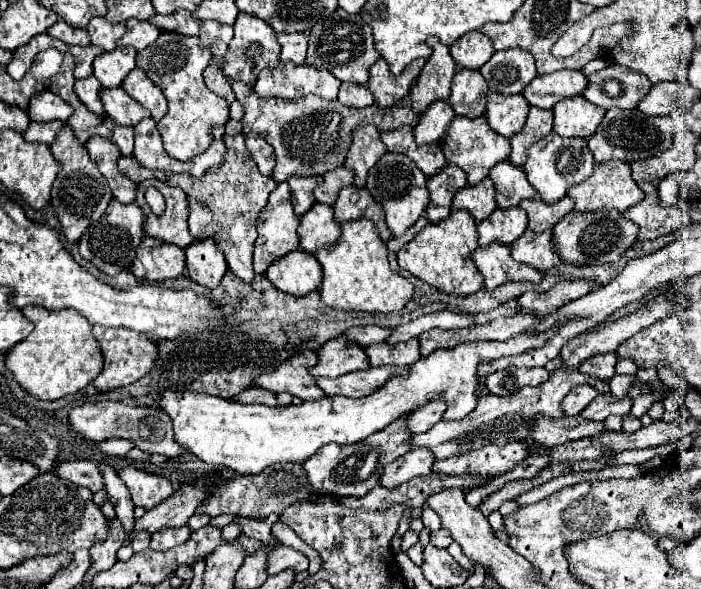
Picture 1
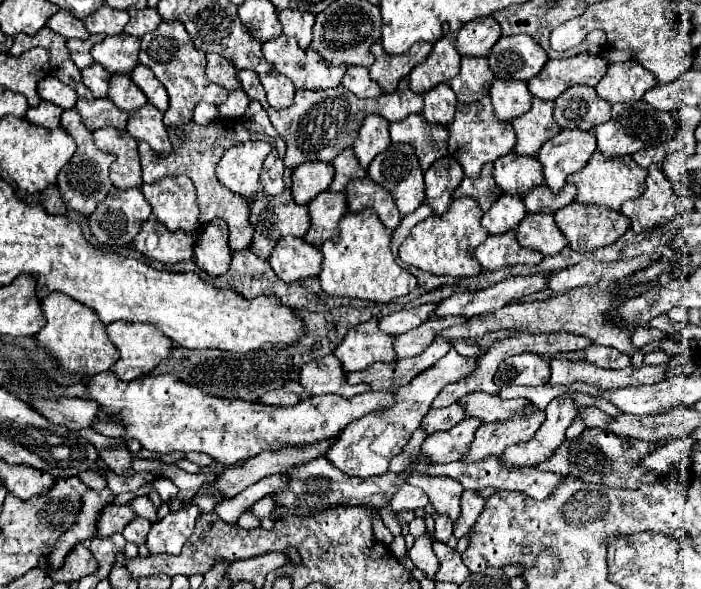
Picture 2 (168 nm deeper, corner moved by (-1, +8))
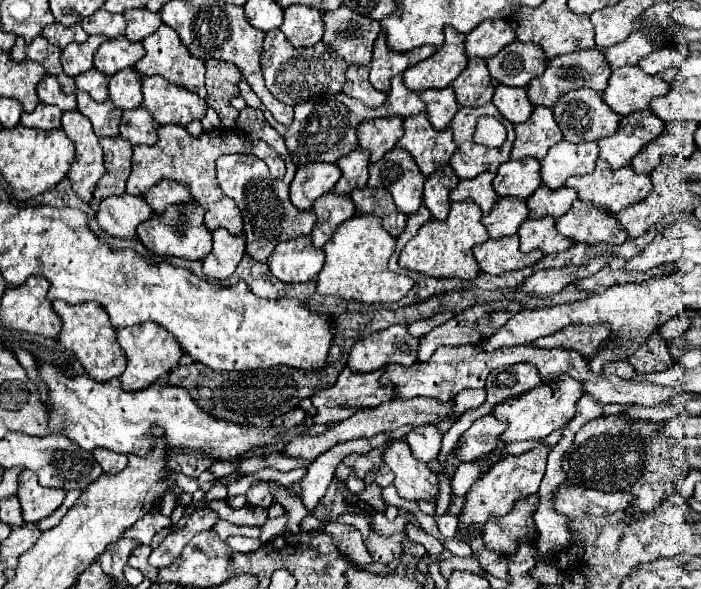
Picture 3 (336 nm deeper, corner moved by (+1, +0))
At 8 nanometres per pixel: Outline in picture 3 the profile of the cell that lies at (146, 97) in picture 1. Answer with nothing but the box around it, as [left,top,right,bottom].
[142,76,208,126]

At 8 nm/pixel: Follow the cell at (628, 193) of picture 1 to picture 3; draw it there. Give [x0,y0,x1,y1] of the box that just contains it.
[566,160,652,214]

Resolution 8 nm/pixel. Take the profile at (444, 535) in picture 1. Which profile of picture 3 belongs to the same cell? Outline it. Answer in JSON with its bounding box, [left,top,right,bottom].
[438,514,458,538]

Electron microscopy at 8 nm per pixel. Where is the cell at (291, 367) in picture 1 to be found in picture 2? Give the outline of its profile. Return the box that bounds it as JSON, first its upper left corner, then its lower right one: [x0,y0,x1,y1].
[298,356,368,398]

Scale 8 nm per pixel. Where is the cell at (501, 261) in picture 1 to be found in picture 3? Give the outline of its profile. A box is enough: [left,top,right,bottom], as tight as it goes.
[472,234,544,274]

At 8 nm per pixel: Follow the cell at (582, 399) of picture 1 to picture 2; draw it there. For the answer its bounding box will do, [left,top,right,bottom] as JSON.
[500,392,578,466]

